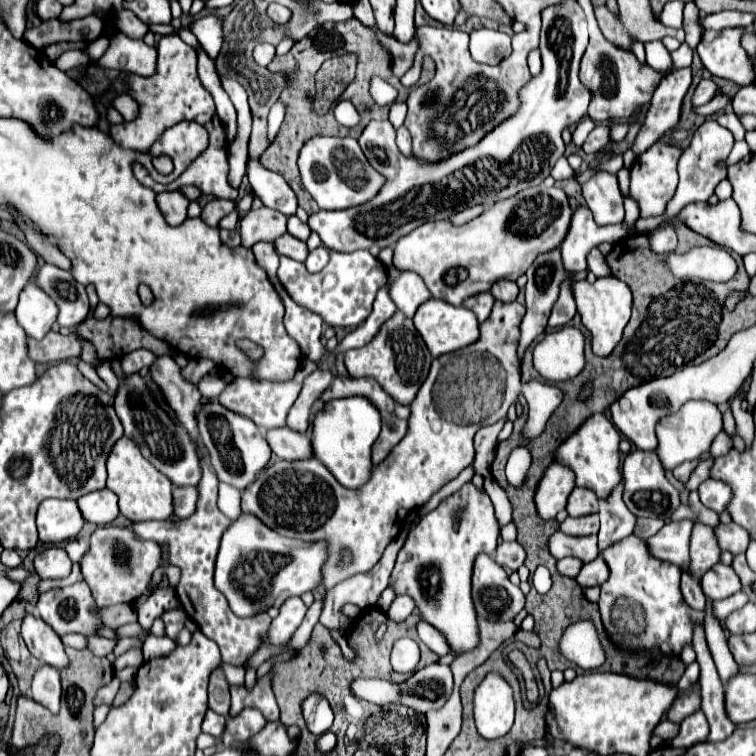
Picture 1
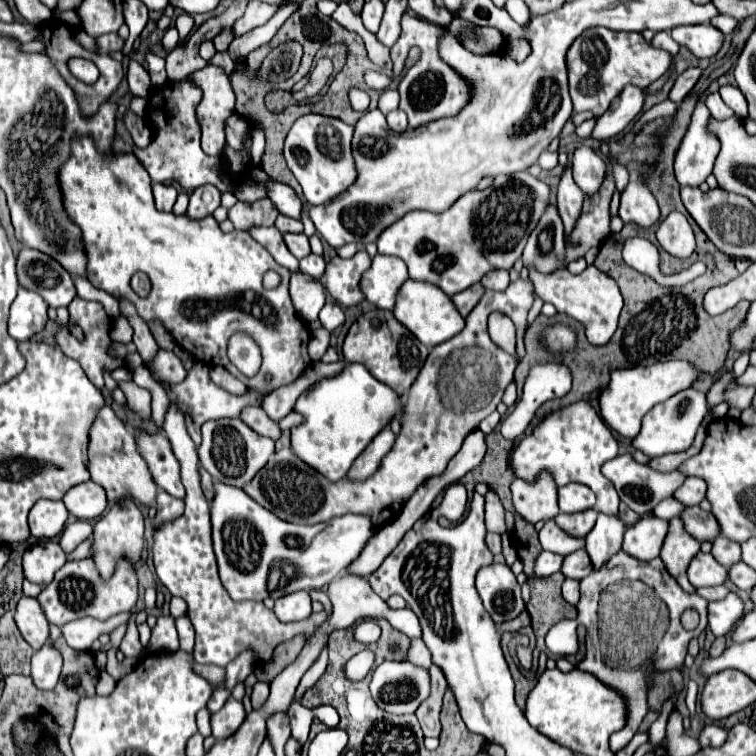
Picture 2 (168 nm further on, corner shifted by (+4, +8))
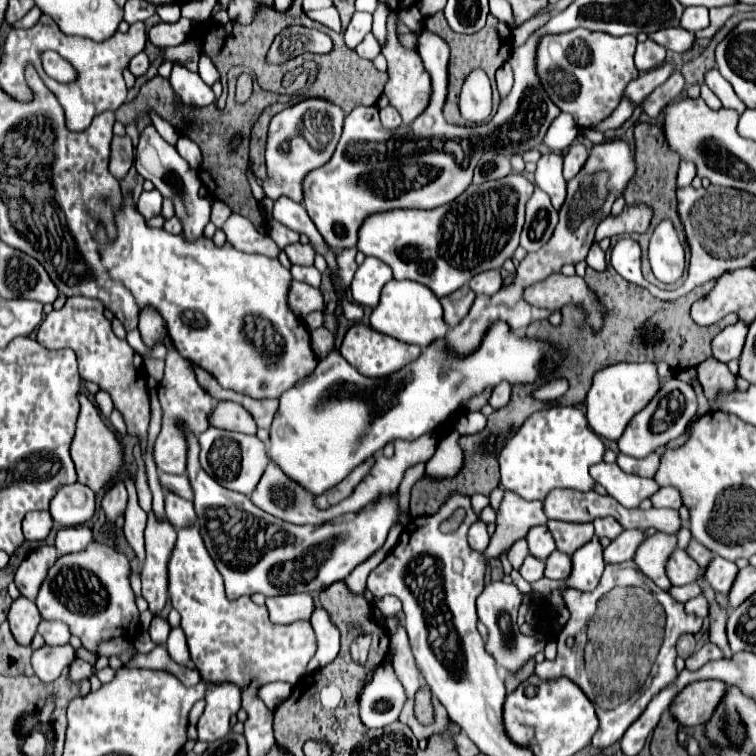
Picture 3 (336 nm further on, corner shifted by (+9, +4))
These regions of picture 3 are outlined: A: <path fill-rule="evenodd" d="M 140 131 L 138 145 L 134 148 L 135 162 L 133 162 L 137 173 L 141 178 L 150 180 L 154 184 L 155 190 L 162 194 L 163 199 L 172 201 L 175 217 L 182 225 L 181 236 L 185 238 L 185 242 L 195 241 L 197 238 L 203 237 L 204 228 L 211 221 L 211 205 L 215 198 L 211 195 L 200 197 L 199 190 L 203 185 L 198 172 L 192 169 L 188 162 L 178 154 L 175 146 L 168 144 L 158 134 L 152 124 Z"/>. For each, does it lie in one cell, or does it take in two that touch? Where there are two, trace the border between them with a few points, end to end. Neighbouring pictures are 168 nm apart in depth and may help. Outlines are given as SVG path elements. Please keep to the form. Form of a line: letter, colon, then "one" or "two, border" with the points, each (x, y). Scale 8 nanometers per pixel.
A: one

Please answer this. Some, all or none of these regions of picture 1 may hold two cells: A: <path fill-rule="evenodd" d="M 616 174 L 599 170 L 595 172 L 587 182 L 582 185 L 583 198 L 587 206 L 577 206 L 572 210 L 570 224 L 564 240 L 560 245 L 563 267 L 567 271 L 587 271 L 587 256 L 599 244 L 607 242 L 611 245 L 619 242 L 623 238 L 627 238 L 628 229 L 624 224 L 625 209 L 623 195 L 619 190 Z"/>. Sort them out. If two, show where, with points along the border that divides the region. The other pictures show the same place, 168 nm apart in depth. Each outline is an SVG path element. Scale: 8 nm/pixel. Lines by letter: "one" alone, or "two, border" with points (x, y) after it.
A: two, border (587, 206), (592, 213), (594, 221), (599, 225), (622, 223)

